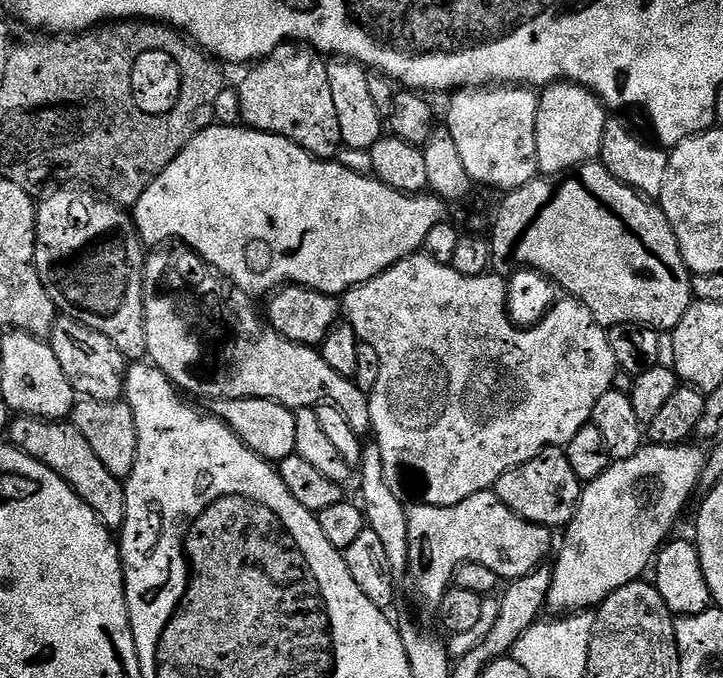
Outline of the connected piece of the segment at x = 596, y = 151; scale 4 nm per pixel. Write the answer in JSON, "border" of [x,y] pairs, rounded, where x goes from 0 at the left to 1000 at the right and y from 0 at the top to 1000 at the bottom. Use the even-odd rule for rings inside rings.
{"border":[[[790,121],[757,125],[744,142],[741,245],[746,258],[752,263],[775,263],[802,242],[820,240],[833,221],[833,198],[842,174],[835,149],[815,130]]]}

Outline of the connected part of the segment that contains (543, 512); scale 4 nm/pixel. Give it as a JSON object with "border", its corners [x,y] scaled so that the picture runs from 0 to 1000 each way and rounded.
{"border":[[[758,659],[740,671],[733,681],[694,699],[683,724],[718,761],[751,770],[757,777],[769,782],[775,771],[779,774],[788,770],[798,755],[806,715],[788,693],[784,665],[779,659]]]}

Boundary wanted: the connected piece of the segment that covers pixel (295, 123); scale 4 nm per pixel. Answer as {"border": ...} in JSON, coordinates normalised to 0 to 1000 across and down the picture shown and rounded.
{"border":[[[394,62],[379,72],[364,88],[350,93],[342,102],[337,119],[329,124],[332,137],[332,161],[329,171],[346,189],[360,195],[372,195],[380,201],[393,201],[426,223],[440,236],[463,237],[476,217],[473,190],[467,186],[467,167],[462,156],[462,139],[456,133],[456,115],[450,84],[430,68],[415,62]]]}

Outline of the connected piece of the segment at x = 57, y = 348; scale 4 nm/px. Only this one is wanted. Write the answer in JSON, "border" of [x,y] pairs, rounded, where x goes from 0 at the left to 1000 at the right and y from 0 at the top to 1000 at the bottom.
{"border":[[[84,465],[71,487],[69,506],[91,558],[97,558],[97,569],[102,569],[112,586],[141,593],[170,586],[174,532],[152,499],[136,493],[136,487],[124,487],[124,481],[113,475]]]}

